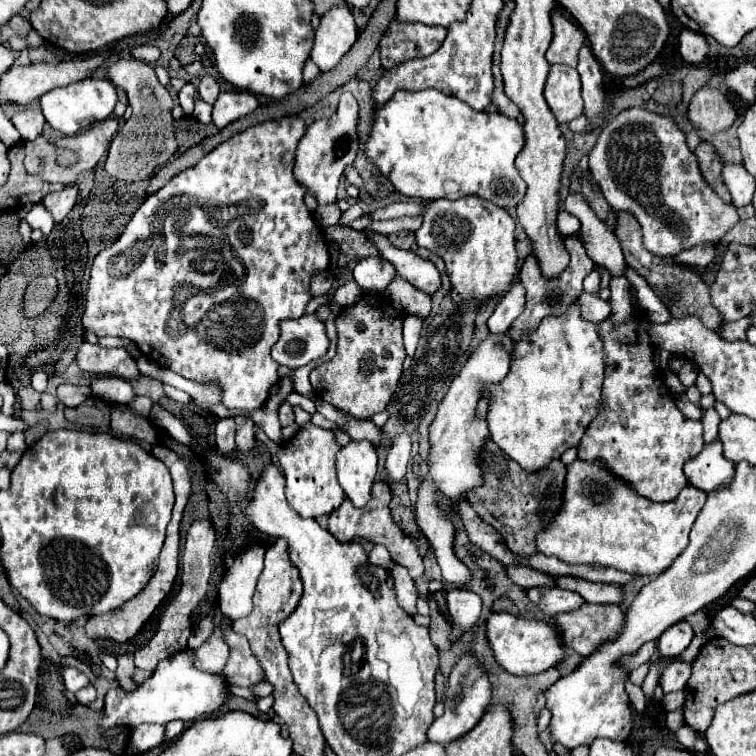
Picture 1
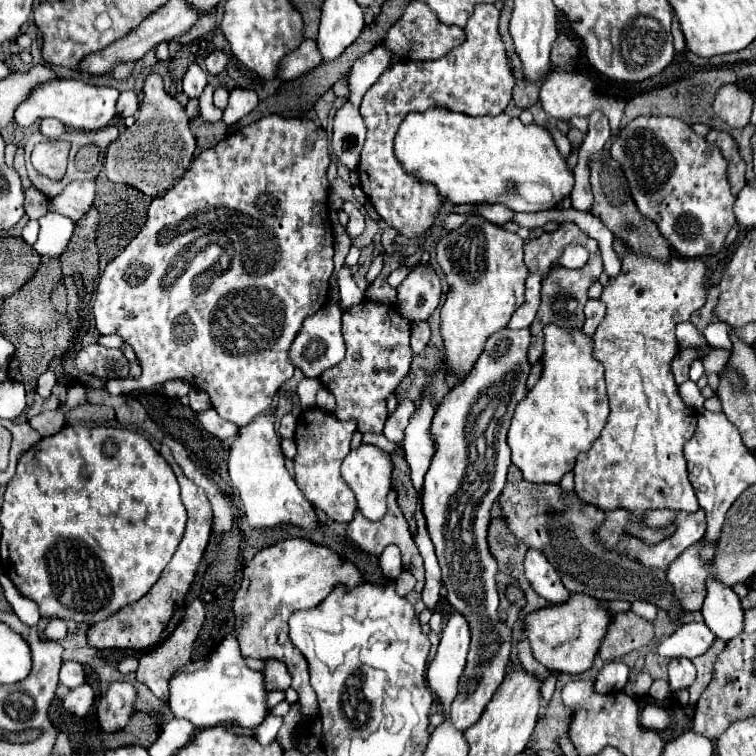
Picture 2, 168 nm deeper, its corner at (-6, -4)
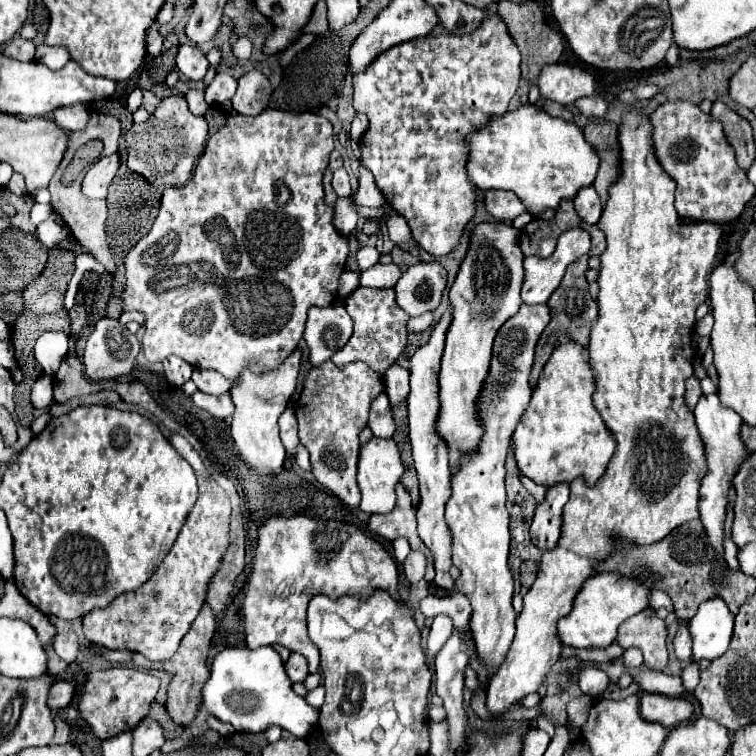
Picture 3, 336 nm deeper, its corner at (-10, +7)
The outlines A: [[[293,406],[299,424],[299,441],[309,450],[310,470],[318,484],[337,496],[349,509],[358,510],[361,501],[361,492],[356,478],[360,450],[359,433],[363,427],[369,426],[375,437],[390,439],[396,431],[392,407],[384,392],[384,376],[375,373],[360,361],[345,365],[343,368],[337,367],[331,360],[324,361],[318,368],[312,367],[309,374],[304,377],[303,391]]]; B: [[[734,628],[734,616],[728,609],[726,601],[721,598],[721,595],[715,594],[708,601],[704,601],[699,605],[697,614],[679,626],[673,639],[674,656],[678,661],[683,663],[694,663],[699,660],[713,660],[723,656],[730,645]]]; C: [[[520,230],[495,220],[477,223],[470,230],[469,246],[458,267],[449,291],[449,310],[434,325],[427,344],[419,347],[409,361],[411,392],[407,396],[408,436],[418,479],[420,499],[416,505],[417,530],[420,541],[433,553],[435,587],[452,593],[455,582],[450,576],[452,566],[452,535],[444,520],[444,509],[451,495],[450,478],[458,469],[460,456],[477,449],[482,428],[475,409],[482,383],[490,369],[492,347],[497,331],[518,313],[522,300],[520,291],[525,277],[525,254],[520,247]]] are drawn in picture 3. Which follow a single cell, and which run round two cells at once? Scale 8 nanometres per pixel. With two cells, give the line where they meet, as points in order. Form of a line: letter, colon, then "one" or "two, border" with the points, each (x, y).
A: two, border (383, 392), (379, 393), (369, 403), (368, 425)
B: two, border (687, 623), (687, 632), (691, 640), (694, 661)
C: two, border (450, 309), (437, 374), (440, 405), (436, 428), (448, 447), (448, 464), (452, 473)

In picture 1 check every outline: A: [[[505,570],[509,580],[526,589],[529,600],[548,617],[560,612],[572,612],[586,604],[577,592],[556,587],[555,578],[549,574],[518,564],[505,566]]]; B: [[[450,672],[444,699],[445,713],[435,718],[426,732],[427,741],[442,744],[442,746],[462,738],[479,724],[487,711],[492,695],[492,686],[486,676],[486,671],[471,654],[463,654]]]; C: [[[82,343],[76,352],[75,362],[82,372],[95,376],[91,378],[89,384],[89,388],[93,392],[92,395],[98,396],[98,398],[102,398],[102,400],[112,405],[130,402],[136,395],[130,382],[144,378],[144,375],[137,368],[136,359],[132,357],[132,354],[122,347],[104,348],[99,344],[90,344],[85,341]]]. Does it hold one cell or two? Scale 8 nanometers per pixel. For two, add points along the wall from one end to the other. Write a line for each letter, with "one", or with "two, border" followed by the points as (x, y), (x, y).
A: two, border (555, 587), (534, 586), (526, 589)
B: one
C: two, border (95, 377), (119, 377), (129, 383)

